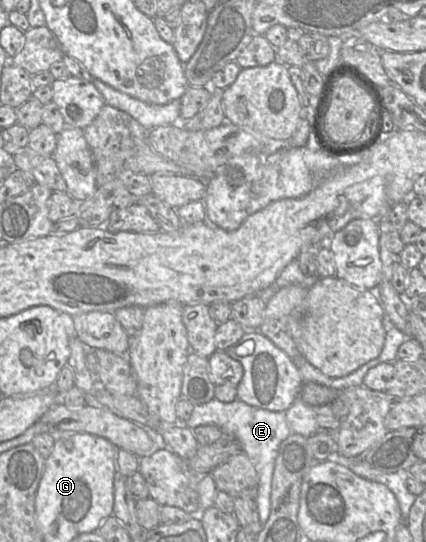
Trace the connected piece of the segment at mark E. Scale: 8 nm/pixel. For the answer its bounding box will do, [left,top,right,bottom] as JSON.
[184,397,292,526]

